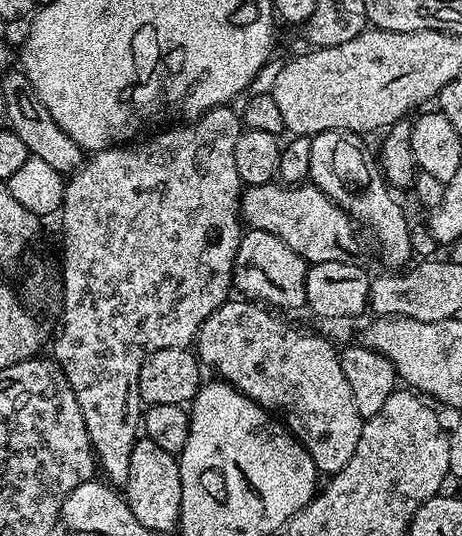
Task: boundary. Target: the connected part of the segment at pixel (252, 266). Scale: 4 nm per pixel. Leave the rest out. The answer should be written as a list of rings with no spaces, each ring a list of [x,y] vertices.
[[[245,229],[240,236],[238,252],[232,269],[232,284],[248,300],[259,300],[272,308],[296,310],[306,303],[306,278],[309,263],[290,244],[282,244],[278,236],[261,230]]]

